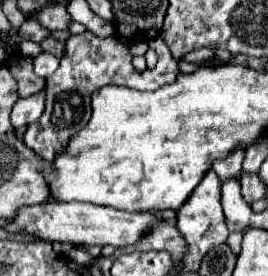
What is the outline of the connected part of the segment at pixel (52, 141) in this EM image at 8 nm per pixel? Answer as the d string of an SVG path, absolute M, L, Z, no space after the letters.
M92 32L80 36L70 36L66 42L66 56L60 60L60 68L46 78L46 110L38 122L30 124L24 134L24 144L40 154L44 160L54 162L54 158L66 150L68 140L80 132L90 120L90 102L96 88L116 84L128 86L134 90L158 90L164 84L170 84L180 74L178 60L172 58L164 40L158 40L158 64L154 70L138 72L132 66L132 54L128 46L120 44L116 38L98 38Z

